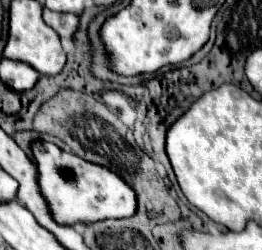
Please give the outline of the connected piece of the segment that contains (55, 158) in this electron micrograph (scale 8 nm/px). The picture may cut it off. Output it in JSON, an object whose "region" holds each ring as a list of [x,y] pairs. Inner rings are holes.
{"region":[[[32,142],[32,152],[34,152],[36,168],[38,168],[40,194],[46,198],[46,204],[50,204],[50,214],[54,214],[54,222],[62,222],[62,226],[64,224],[68,224],[68,226],[94,224],[94,222],[106,220],[106,218],[128,218],[136,212],[136,194],[130,190],[130,186],[126,186],[126,182],[118,174],[110,172],[108,168],[86,162],[76,154],[64,152],[62,148],[58,148],[52,142],[42,142],[42,148],[38,148],[36,142]]]}

